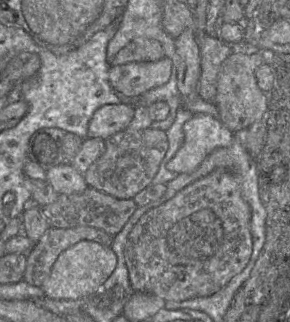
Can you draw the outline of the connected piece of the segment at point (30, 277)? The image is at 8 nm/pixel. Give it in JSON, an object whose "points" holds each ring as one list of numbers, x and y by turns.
{"points":[[94,227,49,228,27,253,23,281,41,287,65,250,83,240,110,247,112,239,111,235]]}

